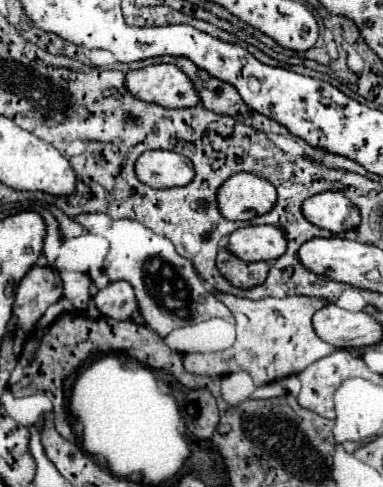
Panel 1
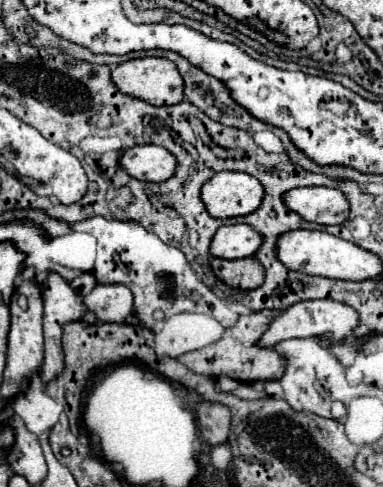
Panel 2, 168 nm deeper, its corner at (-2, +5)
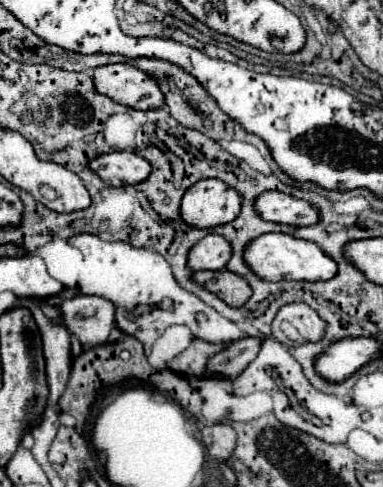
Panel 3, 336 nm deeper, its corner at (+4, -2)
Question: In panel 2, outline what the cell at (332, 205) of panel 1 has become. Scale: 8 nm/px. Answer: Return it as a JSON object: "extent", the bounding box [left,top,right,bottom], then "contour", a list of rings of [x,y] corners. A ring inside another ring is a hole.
{"extent":[282,188,348,224],"contour":[[[294,188],[282,194],[282,202],[308,222],[340,224],[348,218],[348,200],[338,188]]]}

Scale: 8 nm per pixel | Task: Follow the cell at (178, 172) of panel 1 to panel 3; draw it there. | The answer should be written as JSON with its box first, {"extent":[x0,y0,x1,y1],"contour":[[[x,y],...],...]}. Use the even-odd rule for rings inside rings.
{"extent":[90,151,150,187],"contour":[[[114,151],[108,155],[100,155],[90,163],[90,169],[100,175],[102,181],[114,187],[126,187],[142,183],[150,177],[150,163],[136,153]]]}

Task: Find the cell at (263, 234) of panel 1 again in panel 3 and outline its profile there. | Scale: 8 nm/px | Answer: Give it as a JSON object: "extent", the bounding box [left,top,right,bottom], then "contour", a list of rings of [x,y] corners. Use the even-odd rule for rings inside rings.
{"extent":[188,233,232,271],"contour":[[[210,233],[190,249],[188,267],[192,271],[202,271],[202,269],[220,271],[228,265],[230,257],[232,257],[232,247],[228,239],[222,235]]]}

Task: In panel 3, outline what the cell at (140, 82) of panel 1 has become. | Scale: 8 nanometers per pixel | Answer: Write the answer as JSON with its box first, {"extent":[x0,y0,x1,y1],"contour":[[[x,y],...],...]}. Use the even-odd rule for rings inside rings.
{"extent":[92,63,166,111],"contour":[[[124,63],[104,65],[96,67],[92,77],[96,91],[120,105],[140,111],[160,109],[166,105],[158,83],[154,83],[154,79],[150,79],[150,75],[140,71],[138,67]]]}

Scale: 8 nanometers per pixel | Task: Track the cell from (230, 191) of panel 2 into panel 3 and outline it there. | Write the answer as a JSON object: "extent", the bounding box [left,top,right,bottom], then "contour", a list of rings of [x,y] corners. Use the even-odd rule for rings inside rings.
{"extent":[182,179,242,229],"contour":[[[202,179],[192,185],[182,199],[182,219],[198,229],[212,229],[238,217],[242,197],[220,179]]]}

